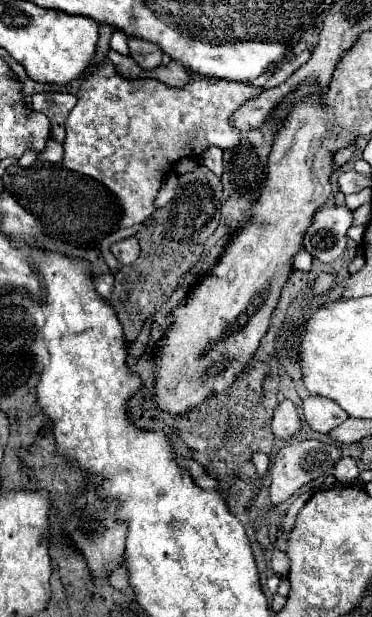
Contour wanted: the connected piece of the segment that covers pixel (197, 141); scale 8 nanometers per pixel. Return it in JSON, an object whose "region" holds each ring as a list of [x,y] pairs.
{"region":[[[110,59],[100,61],[80,83],[78,103],[70,111],[66,119],[66,139],[64,139],[64,165],[72,171],[88,175],[98,183],[106,185],[118,199],[122,209],[120,229],[105,237],[101,243],[102,255],[112,271],[119,270],[118,260],[110,251],[110,246],[122,239],[134,235],[140,227],[132,227],[144,223],[154,213],[154,199],[158,189],[162,187],[164,177],[172,171],[172,165],[184,157],[200,157],[208,145],[216,145],[220,149],[234,147],[240,141],[240,133],[232,131],[230,115],[242,107],[244,101],[252,99],[252,95],[262,93],[260,87],[252,87],[236,81],[218,81],[210,83],[206,79],[196,79],[188,83],[184,89],[172,89],[158,79],[142,77],[142,79],[126,79],[122,77]]]}

